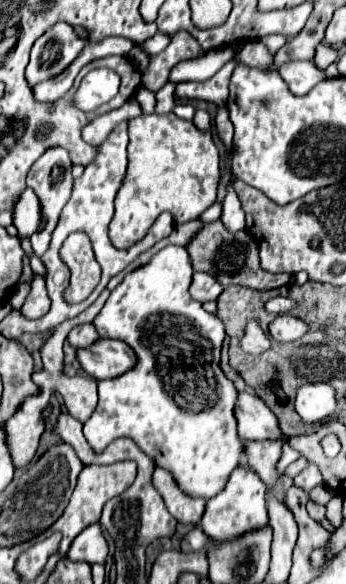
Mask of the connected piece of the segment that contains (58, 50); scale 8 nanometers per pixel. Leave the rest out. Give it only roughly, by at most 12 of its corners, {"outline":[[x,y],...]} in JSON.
{"outline":[[56,22],[32,46],[30,86],[62,72],[84,40]]}

